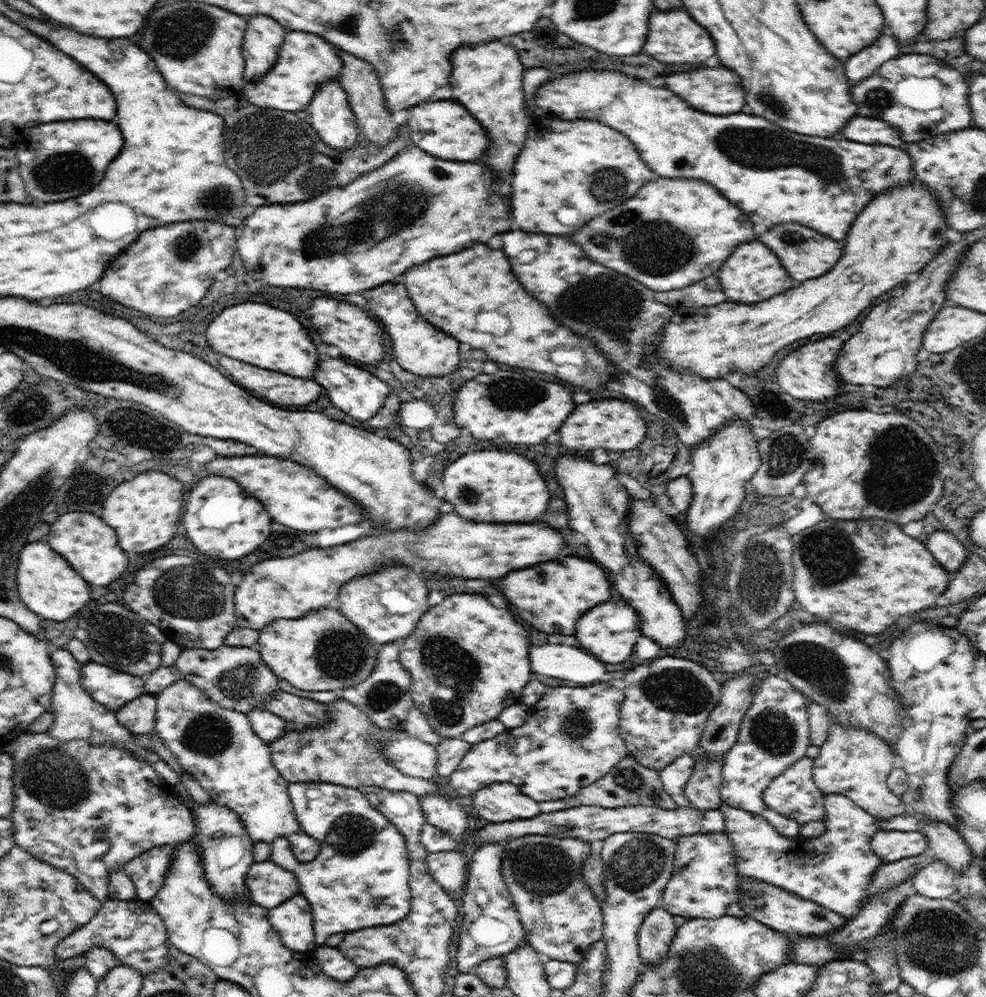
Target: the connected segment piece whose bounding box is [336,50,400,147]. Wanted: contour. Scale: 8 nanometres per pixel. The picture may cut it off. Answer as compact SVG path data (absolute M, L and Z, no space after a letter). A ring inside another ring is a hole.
M340 50L339 55L343 62L343 69L336 79L348 95L360 132L368 138L370 143L377 144L379 147L387 145L396 136L400 124L391 120L392 114L386 106L377 70L369 62L344 50Z

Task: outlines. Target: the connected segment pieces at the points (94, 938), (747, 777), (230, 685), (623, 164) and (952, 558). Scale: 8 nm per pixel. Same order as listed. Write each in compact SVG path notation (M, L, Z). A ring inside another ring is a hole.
M138 898L130 900L110 899L101 903L100 910L88 924L68 935L56 945L57 960L72 958L77 954L87 954L94 947L108 947L122 965L130 965L143 976L166 966L168 960L167 926L160 918L151 901Z
M781 675L760 680L755 687L754 701L741 722L734 746L723 756L720 794L726 805L763 816L782 836L798 836L801 825L778 814L763 801L763 792L774 778L806 754L811 744L808 700Z
M223 645L216 650L206 648L184 649L174 664L180 678L204 691L210 700L222 708L248 714L252 708L265 708L268 696L279 688L278 678L262 661L261 655L252 648Z
M550 120L548 126L532 126L524 142L522 154L514 164L512 176L512 216L516 224L526 232L546 234L570 234L594 216L632 198L652 176L656 176L640 158L638 149L618 130L600 124L596 120ZM556 122L556 130L550 126Z
M944 530L934 531L930 534L930 538L926 540L926 546L932 552L932 556L950 574L956 572L963 565L968 555L964 544L954 534L944 532Z

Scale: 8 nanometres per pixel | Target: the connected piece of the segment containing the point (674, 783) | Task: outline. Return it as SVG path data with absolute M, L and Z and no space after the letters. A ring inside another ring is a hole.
M683 754L659 771L663 788L678 806L691 806L691 802L686 798L684 787L693 774L695 759L695 754Z

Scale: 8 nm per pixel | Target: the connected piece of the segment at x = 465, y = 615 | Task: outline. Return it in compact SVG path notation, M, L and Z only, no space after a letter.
M454 594L420 617L417 627L402 644L399 662L410 674L414 706L426 716L434 732L442 739L449 739L460 737L479 724L497 720L506 708L521 704L520 694L532 678L528 654L530 636L508 608L496 608L480 594Z

